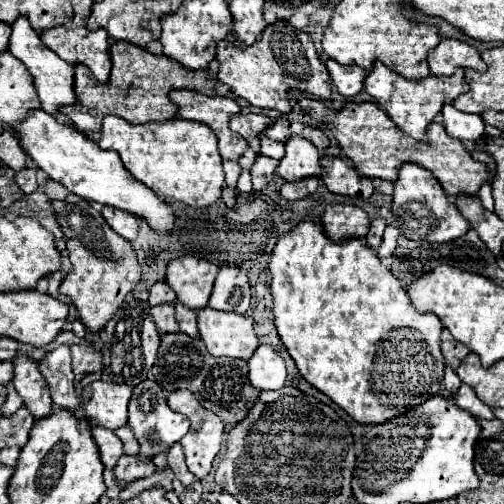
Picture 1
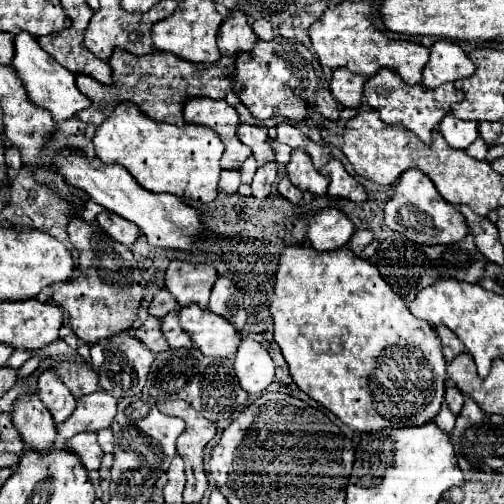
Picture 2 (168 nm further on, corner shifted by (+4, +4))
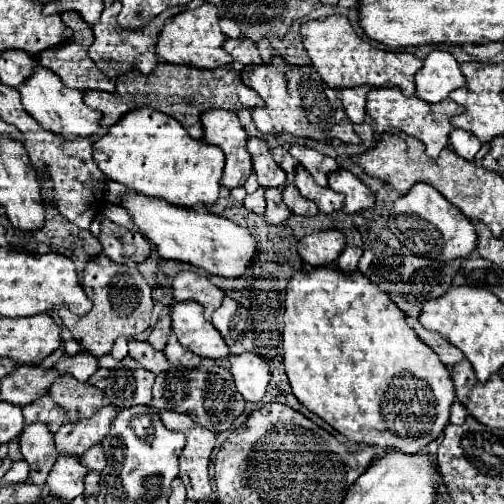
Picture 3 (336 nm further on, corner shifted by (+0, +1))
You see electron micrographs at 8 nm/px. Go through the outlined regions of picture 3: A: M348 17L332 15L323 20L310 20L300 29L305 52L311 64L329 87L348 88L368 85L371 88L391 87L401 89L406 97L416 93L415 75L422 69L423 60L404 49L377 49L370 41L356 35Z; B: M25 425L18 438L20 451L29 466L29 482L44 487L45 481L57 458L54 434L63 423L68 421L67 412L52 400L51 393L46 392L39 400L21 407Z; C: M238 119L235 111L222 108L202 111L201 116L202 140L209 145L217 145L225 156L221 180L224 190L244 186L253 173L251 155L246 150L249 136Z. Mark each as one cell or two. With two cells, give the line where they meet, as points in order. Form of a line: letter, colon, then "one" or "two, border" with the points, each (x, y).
A: one
B: two, border (25, 424), (42, 423), (53, 434)
C: one

